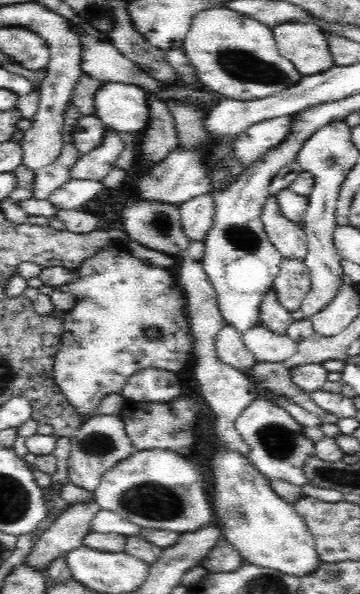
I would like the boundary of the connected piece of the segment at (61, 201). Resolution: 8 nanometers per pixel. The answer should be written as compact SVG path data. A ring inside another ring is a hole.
M73 179L55 191L50 203L54 209L80 208L96 200L102 192L107 192L102 182Z

